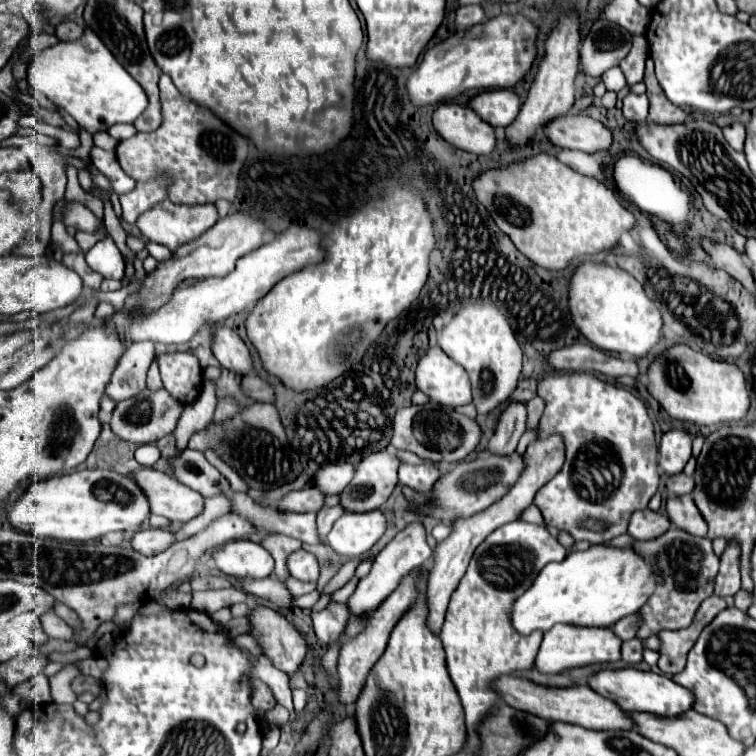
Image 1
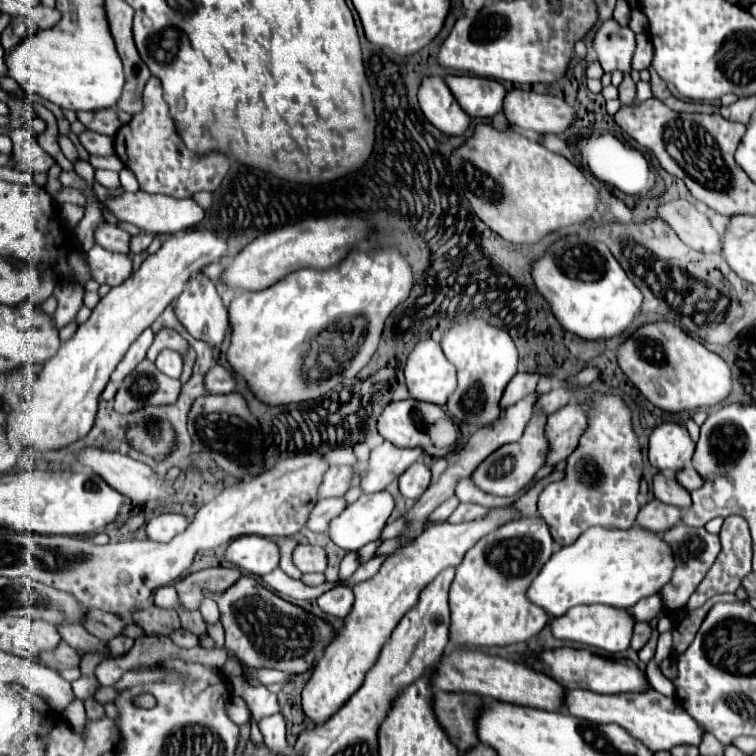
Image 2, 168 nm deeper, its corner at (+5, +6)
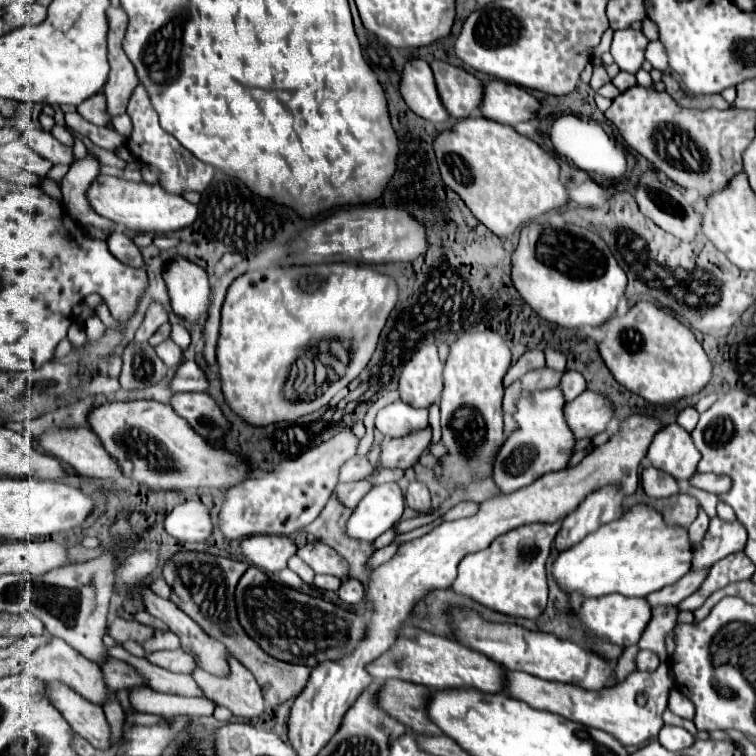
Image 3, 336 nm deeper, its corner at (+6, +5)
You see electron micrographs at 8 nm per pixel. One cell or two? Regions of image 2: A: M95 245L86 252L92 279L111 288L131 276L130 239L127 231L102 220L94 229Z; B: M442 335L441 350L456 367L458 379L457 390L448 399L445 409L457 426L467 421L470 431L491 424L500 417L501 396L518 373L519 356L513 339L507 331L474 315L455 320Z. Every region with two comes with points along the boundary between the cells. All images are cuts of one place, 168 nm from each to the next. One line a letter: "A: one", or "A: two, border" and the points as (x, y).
A: two, border (95, 244), (114, 252), (127, 253), (129, 255)
B: one

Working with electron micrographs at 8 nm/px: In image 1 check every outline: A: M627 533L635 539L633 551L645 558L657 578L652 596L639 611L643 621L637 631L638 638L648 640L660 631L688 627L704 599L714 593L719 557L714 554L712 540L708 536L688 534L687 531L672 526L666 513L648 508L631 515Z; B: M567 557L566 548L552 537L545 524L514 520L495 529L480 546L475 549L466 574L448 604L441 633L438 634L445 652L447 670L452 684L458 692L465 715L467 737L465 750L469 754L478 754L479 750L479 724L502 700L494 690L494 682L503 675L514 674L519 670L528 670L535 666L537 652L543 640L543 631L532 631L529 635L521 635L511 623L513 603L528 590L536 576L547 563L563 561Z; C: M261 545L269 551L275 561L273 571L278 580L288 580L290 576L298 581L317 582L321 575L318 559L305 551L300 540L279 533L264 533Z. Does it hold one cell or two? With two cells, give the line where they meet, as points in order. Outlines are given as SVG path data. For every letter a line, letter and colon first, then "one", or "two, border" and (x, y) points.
A: two, border (671, 526), (654, 538), (635, 540)
B: one
C: two, border (301, 548), (296, 549), (286, 559), (288, 572), (291, 575)

